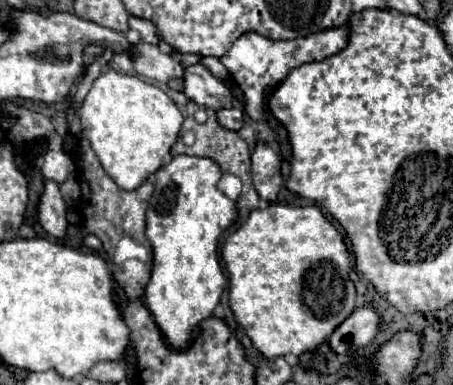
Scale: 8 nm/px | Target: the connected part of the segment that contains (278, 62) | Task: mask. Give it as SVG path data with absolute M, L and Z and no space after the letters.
M348 27L328 29L328 31L320 31L310 37L300 37L300 39L292 39L292 41L272 41L258 33L244 33L232 45L232 49L224 57L220 57L220 61L224 63L224 67L232 73L232 77L244 91L246 115L250 119L258 121L262 115L262 107L264 107L264 89L266 87L278 85L292 69L296 69L304 63L322 61L324 57L338 53L342 47L346 47L346 41L348 41Z

